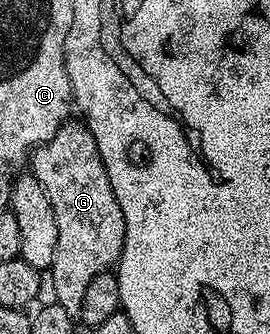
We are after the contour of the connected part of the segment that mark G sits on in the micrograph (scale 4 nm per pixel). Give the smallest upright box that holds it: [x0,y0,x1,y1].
[29,121,125,316]

